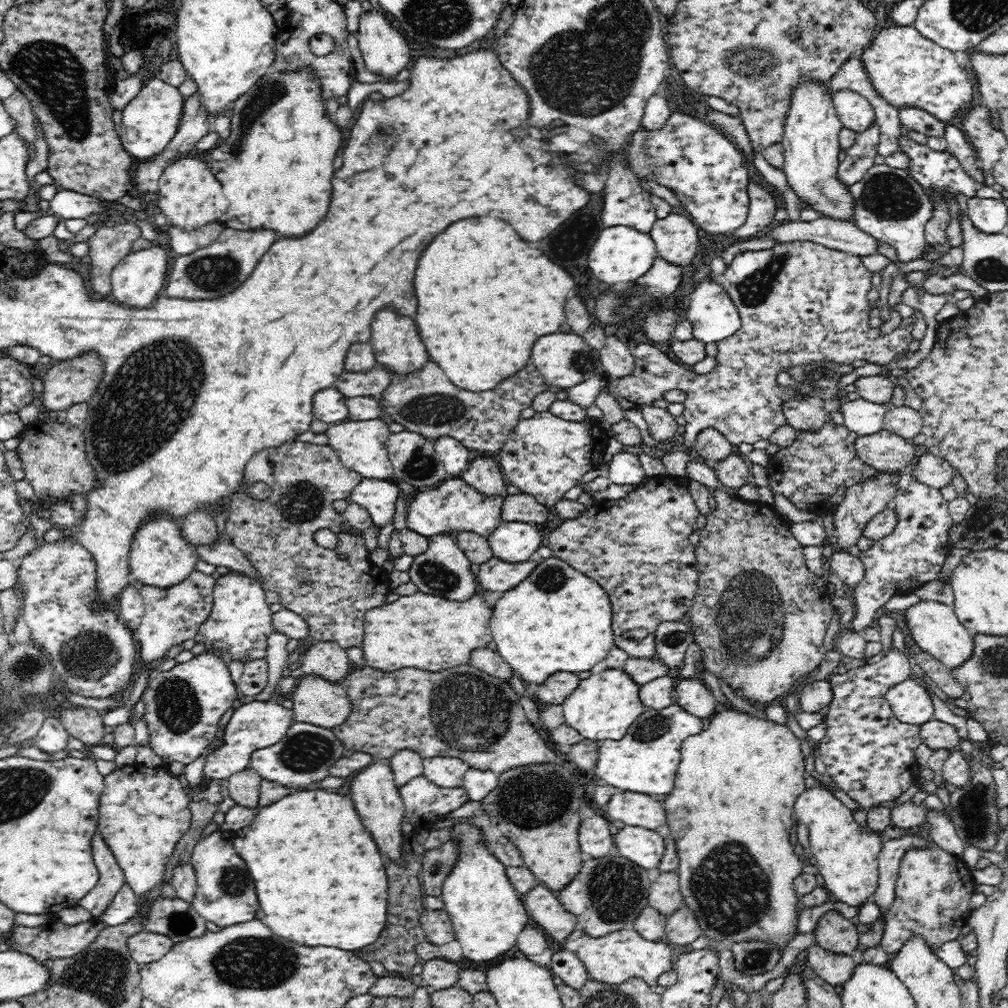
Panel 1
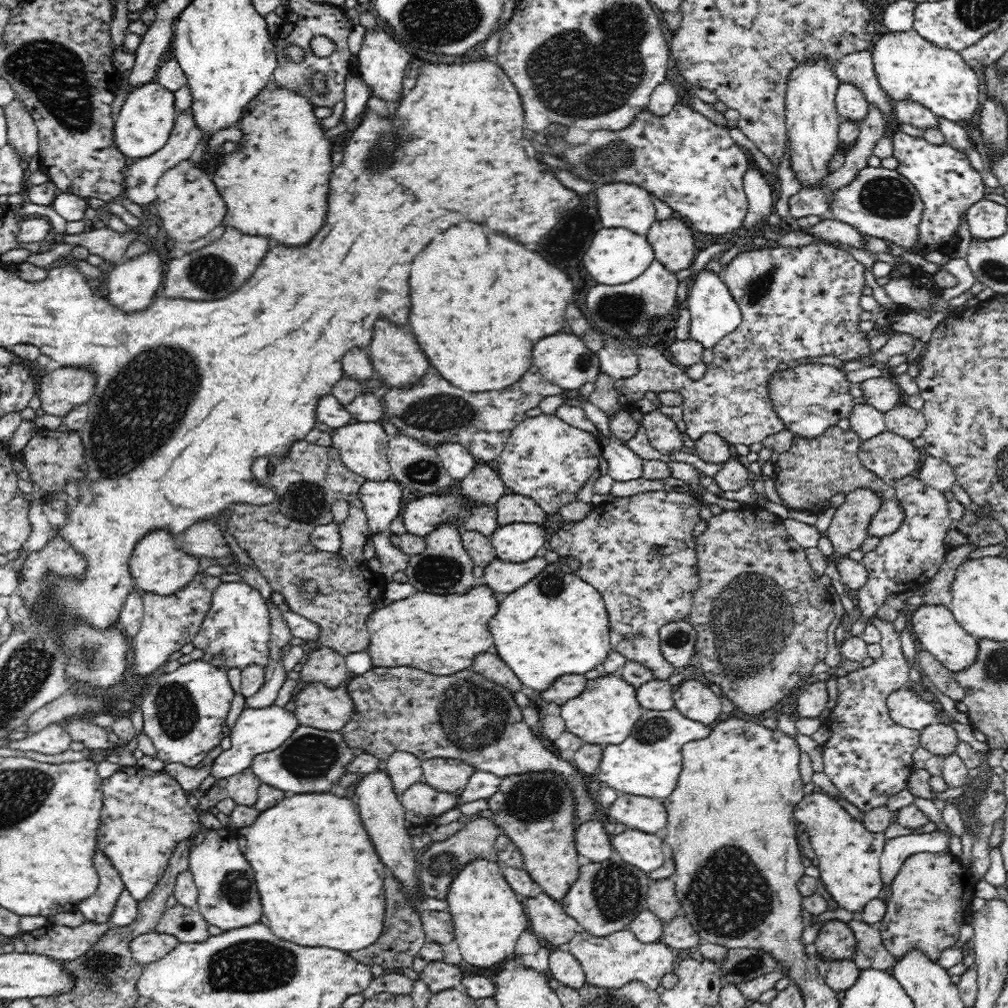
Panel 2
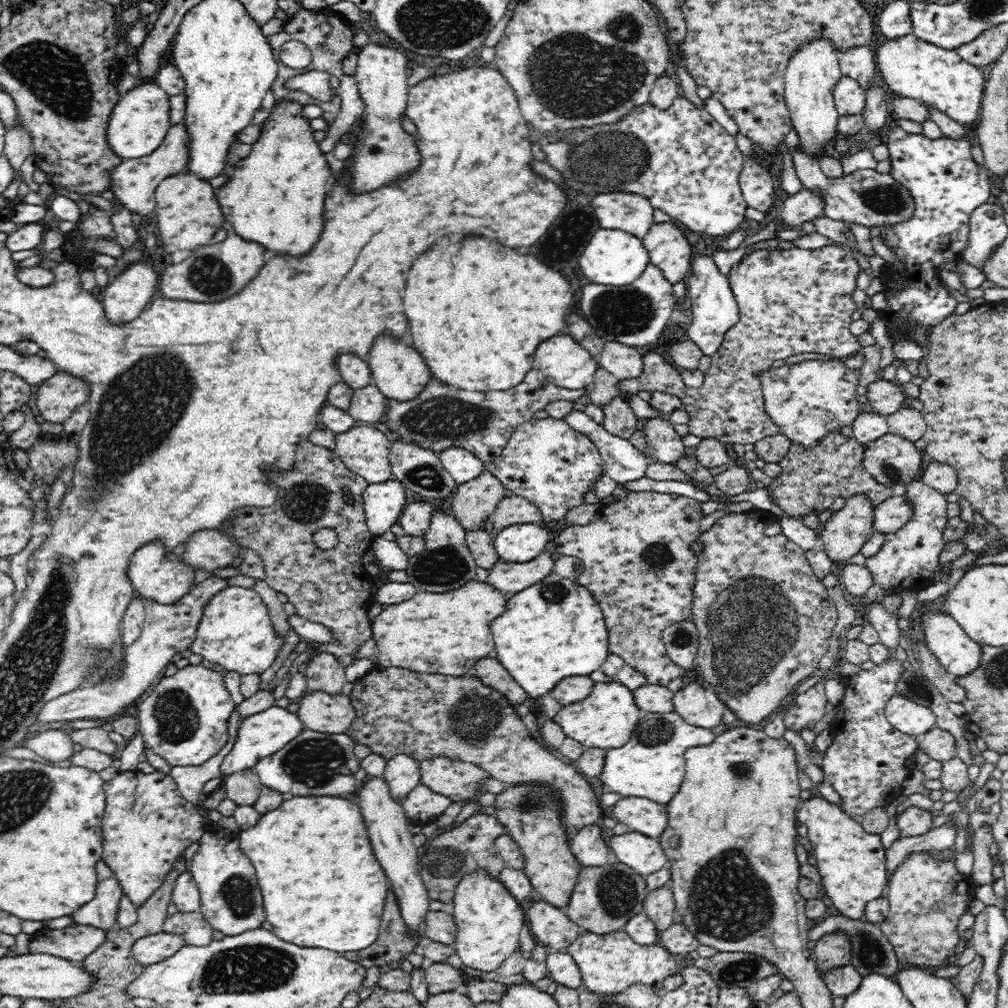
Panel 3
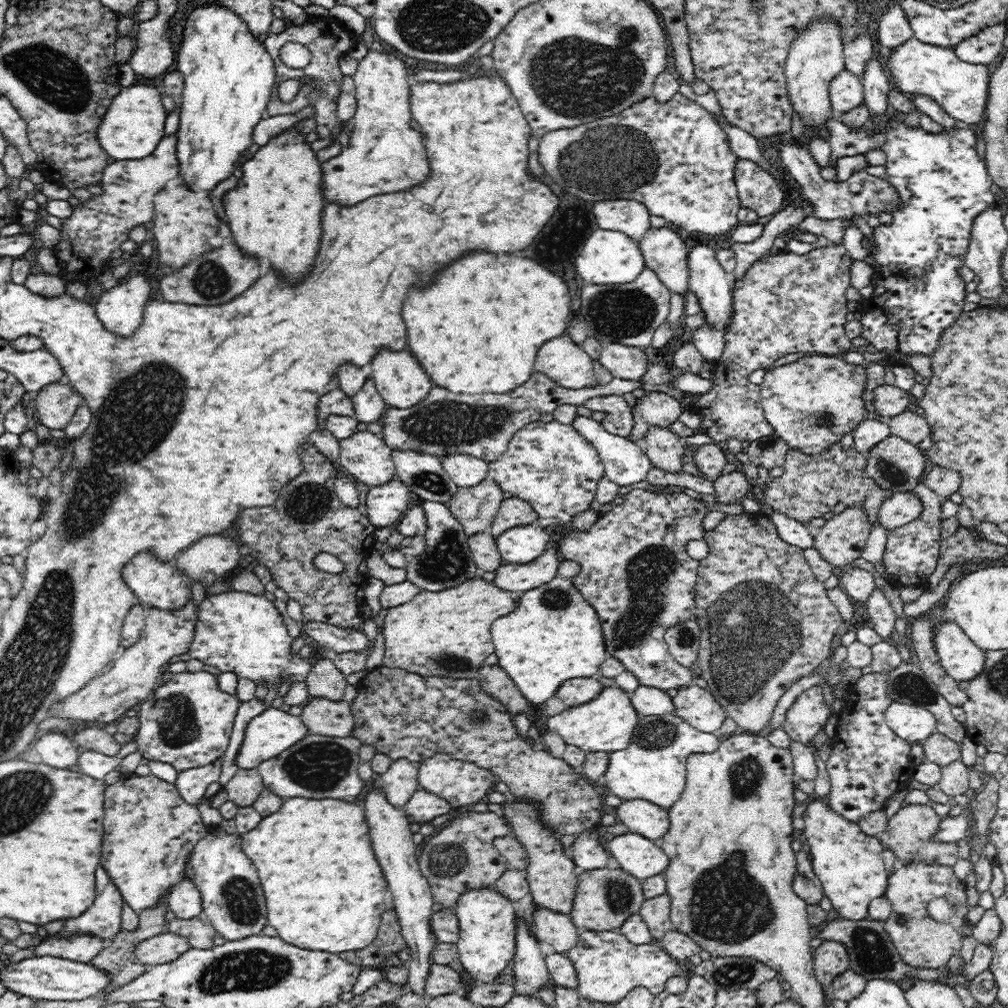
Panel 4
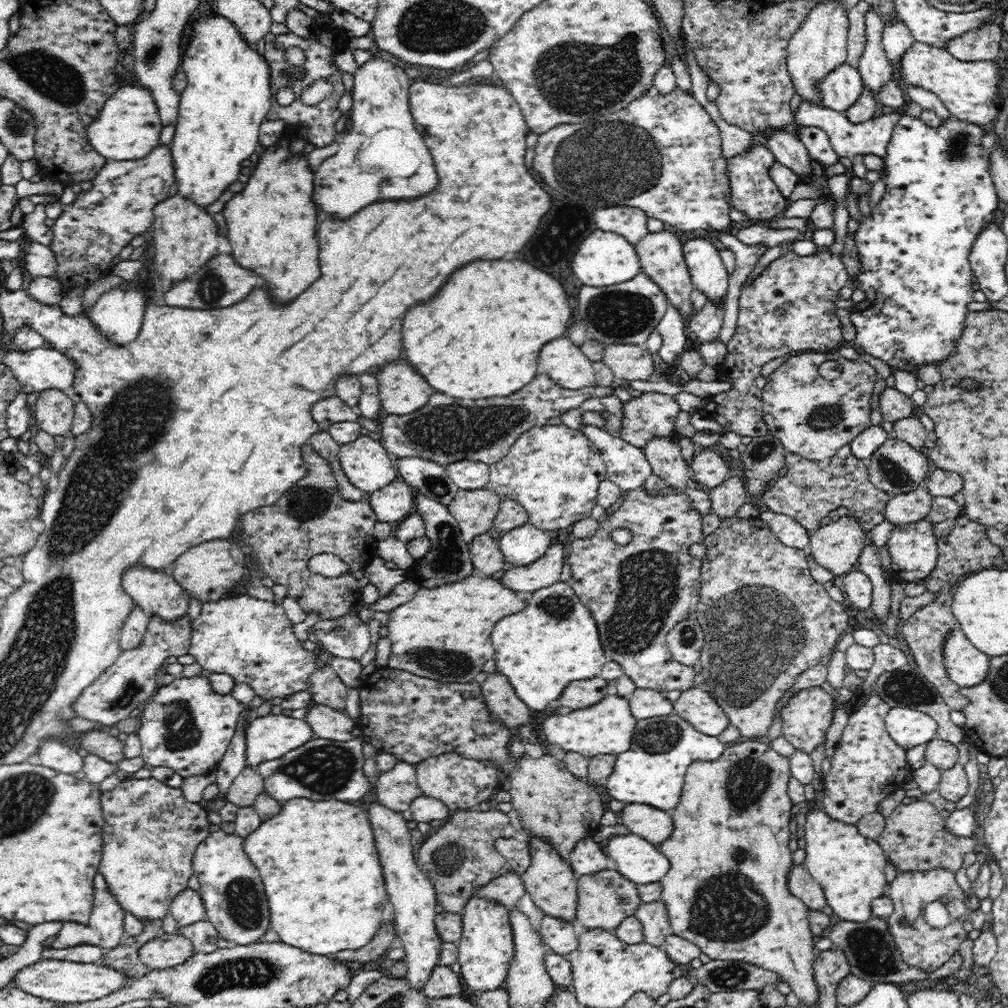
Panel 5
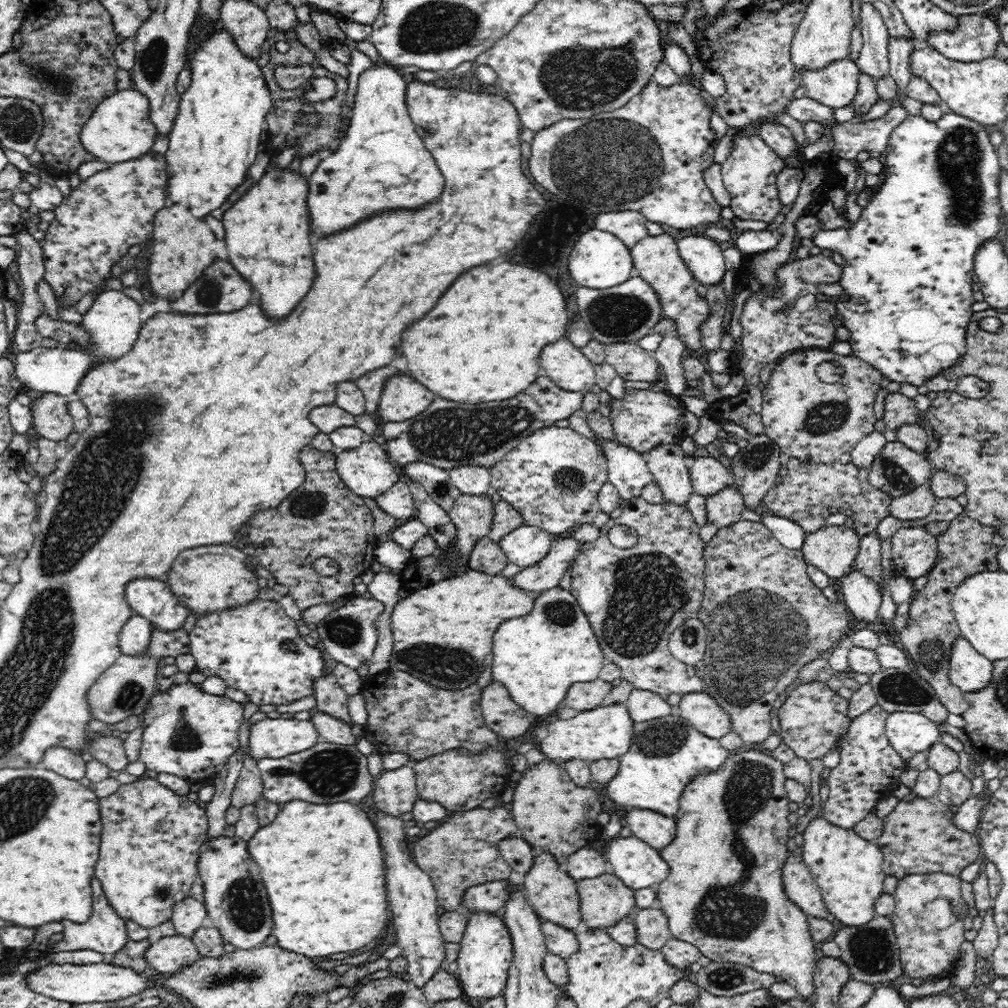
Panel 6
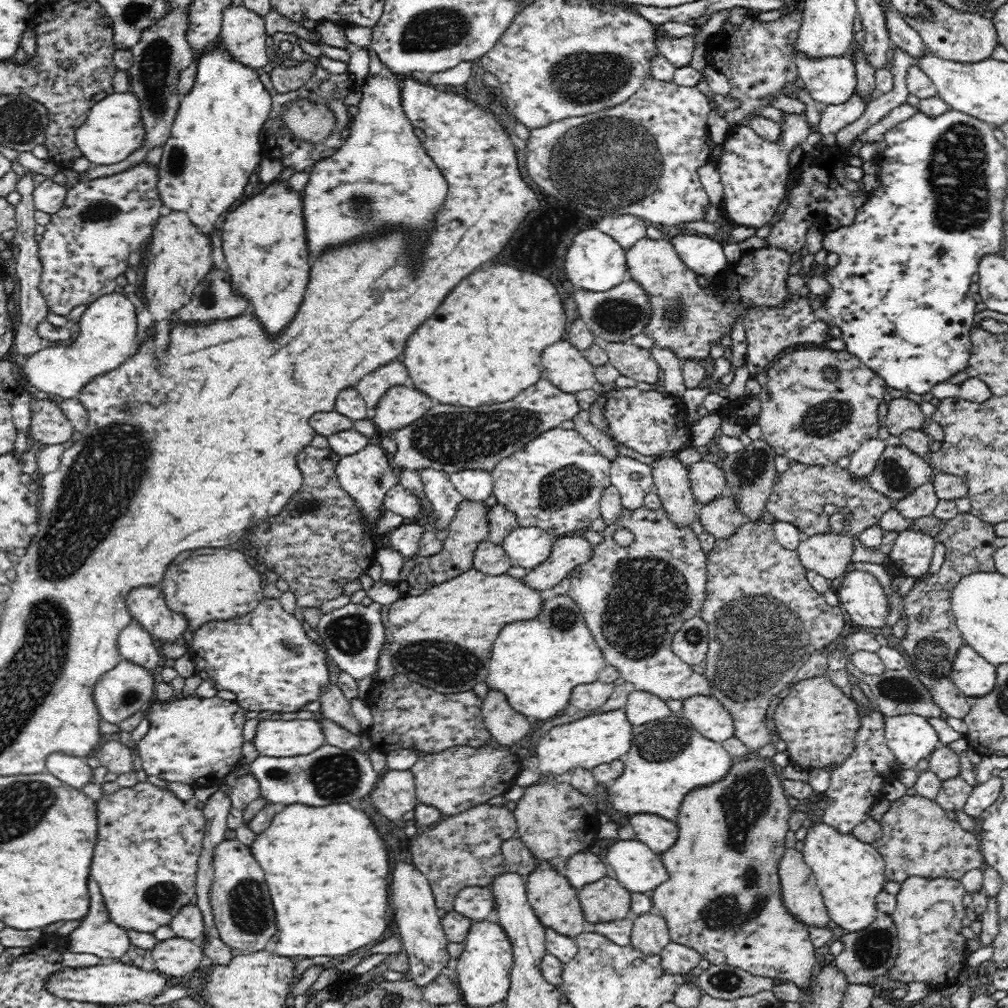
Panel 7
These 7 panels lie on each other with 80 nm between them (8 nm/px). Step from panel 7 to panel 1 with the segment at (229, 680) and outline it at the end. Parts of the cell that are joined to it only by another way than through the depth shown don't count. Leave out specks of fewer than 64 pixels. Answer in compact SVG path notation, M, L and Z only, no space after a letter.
M233 572L222 575L217 579L213 588L213 608L196 636L195 643L204 643L204 646L212 646L214 642L224 645L232 660L242 663L265 659L267 655L267 638L275 631L273 625L273 613L268 607L262 585L244 575Z

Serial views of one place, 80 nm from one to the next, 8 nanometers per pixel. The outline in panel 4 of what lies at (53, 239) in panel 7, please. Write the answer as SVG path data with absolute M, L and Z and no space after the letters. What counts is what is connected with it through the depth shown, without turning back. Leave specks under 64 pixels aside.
M177 134L163 138L158 147L152 151L150 156L140 158L140 160L116 161L108 164L102 172L102 178L98 186L102 188L101 194L92 194L87 201L80 202L72 206L72 212L68 218L62 218L60 231L60 240L54 246L54 255L59 260L61 267L60 278L66 283L88 282L90 279L97 278L105 266L108 266L110 254L114 250L120 249L120 245L129 240L128 234L137 226L144 226L150 222L154 216L155 196L164 190L166 182L176 178L180 172L180 165L176 158Z

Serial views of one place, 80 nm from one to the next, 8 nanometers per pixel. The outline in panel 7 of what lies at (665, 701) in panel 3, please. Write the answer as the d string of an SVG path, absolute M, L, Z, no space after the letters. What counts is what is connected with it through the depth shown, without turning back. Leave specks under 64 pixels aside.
M641 690L629 694L624 713L634 727L671 715L668 705L660 697Z

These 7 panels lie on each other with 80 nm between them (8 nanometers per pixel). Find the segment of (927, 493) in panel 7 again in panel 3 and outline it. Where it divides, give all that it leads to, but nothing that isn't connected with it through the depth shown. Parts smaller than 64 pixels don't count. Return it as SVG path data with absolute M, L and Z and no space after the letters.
M892 496L874 511L874 529L888 534L900 530L913 517L914 505L906 496Z

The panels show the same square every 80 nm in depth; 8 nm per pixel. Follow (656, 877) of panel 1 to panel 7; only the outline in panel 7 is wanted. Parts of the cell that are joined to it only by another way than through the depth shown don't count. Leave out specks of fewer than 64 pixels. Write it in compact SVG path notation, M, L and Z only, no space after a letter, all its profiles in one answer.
M657 912L636 917L630 936L630 945L646 955L660 955L662 949L671 943L666 919Z

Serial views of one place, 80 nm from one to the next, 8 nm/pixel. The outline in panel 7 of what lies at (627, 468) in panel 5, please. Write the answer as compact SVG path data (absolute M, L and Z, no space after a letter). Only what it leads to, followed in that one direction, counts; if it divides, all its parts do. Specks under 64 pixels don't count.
M625 455L611 463L609 476L611 486L620 491L622 507L631 512L642 508L644 498L655 490L651 465Z

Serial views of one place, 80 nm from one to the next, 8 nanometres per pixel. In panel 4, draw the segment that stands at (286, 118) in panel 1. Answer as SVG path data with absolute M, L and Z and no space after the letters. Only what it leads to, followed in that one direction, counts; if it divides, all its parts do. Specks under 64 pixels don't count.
M288 129L247 157L248 162L244 158L242 179L222 198L227 223L236 242L234 245L242 250L240 253L258 263L268 260L270 270L278 270L278 274L290 284L302 282L312 270L322 234L322 170L310 148L304 135L298 130Z

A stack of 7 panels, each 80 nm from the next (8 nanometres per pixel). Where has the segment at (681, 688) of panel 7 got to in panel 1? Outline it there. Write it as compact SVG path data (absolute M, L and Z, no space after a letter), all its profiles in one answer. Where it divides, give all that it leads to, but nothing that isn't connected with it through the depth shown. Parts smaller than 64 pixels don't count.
M666 475L650 478L639 483L636 490L628 494L626 498L620 500L600 500L596 501L591 508L588 508L580 518L570 519L551 531L548 536L547 548L552 549L554 557L564 560L566 563L572 565L579 573L586 575L586 577L596 581L608 597L610 597L610 609L612 610L612 625L613 629L613 646L616 646L628 656L640 659L658 659L655 647L655 632L662 622L676 622L680 621L685 614L688 614L692 606L693 598L696 596L696 591L699 589L699 574L697 570L697 561L695 554L695 546L690 544L688 536L697 528L697 518L701 514L698 510L690 492L688 491L689 480L682 480L682 478L668 478Z

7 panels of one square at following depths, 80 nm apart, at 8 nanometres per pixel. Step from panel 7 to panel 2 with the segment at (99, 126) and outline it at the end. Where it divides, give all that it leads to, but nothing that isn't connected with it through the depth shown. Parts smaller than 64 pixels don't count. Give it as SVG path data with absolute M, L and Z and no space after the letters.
M150 81L134 89L114 115L114 143L126 157L144 158L162 149L169 140L176 120L174 96L156 81Z

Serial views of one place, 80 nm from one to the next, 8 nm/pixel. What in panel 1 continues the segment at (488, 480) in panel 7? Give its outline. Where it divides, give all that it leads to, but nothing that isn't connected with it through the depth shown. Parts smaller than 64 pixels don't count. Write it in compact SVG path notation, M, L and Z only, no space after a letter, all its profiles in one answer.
M437 434L437 439L434 441L438 458L442 461L449 476L461 477L461 474L468 470L475 455L462 443L448 435Z

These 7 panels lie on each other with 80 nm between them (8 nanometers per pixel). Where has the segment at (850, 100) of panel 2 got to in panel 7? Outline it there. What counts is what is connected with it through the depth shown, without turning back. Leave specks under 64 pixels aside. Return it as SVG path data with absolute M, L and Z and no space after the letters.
M794 50L793 62L798 70L799 85L808 88L818 102L840 104L857 90L855 63L849 55L814 59Z

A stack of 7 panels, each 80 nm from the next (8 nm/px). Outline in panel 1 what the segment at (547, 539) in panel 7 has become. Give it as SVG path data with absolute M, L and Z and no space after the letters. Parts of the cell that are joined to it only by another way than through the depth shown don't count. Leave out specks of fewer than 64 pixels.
M503 522L487 537L494 557L520 563L531 560L532 554L542 547L542 533L532 523Z

